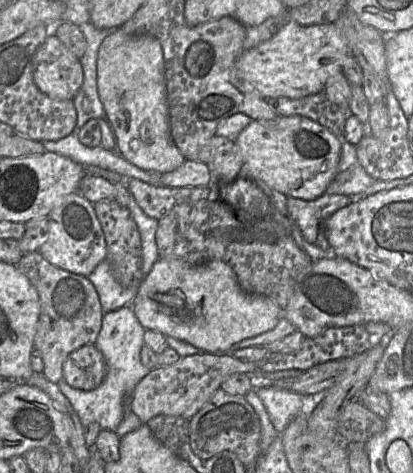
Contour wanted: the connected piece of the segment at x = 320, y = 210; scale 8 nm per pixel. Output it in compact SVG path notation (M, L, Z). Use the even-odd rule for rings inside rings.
M324 193L314 201L287 197L286 203L288 215L298 226L304 239L327 254L332 254L332 248L324 231L324 222L339 209L354 202L358 202L356 196Z

